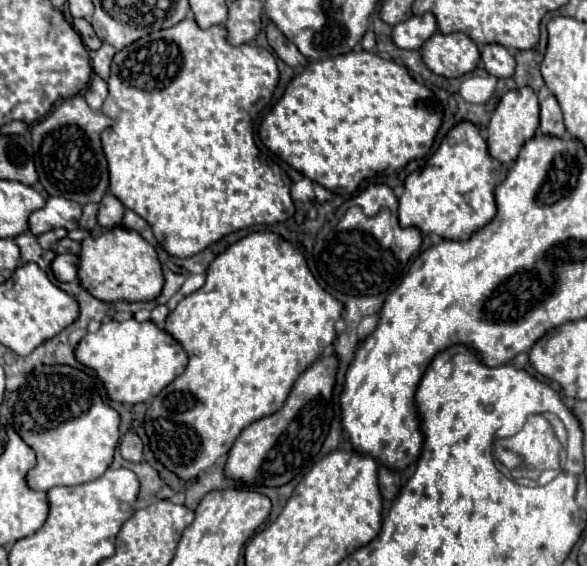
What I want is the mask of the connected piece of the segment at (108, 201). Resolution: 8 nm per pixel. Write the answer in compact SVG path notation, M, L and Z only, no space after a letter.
M107 193L107 195L101 199L101 203L99 203L97 223L99 223L101 227L115 227L115 225L121 223L123 211L125 211L123 203L121 203L117 197L113 197L113 195Z

